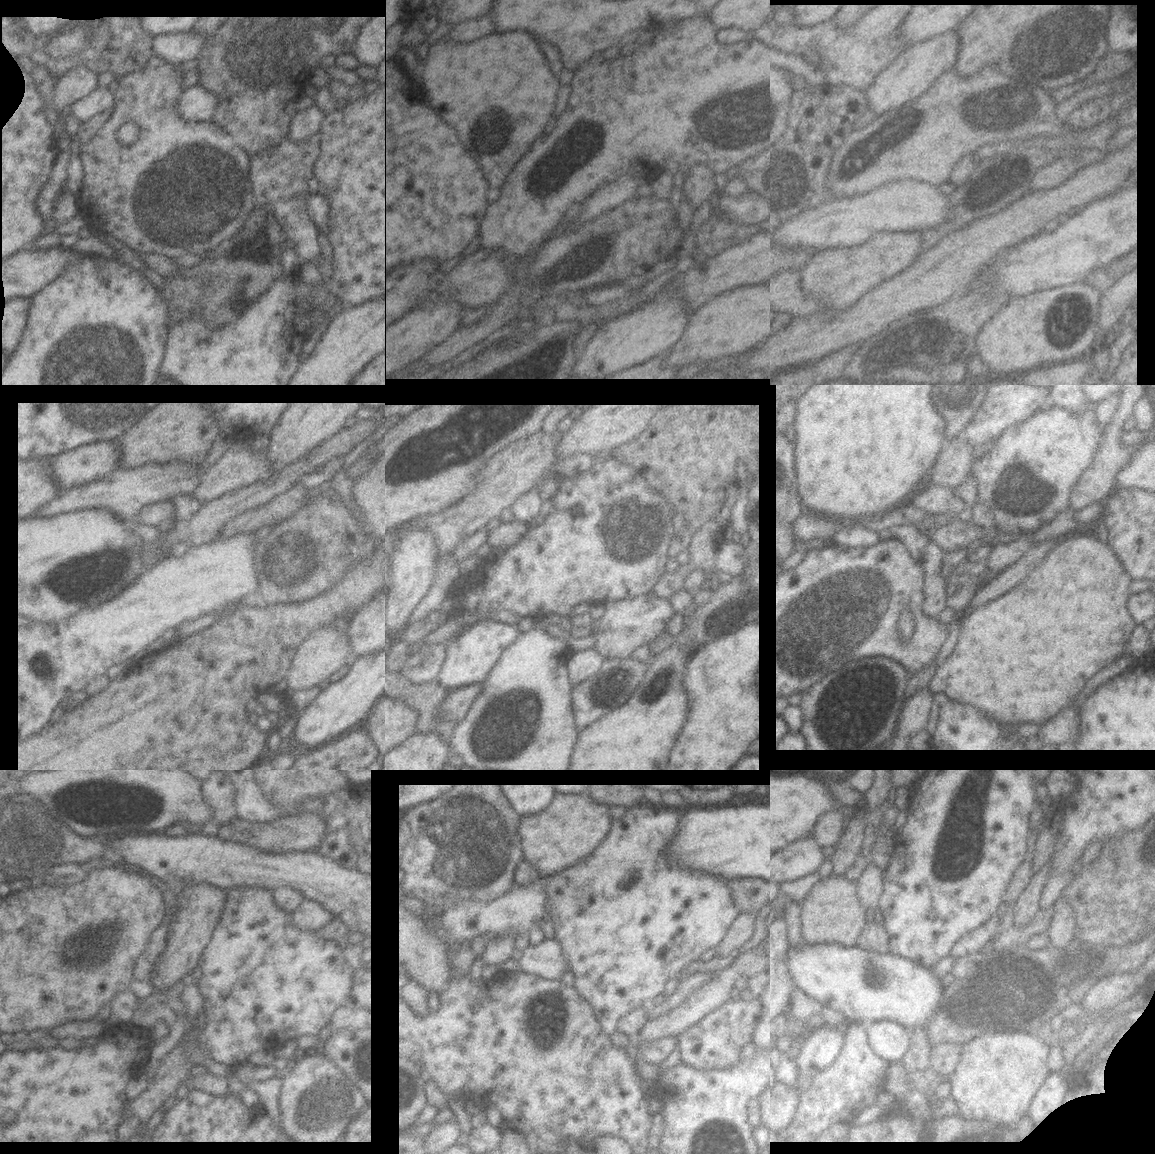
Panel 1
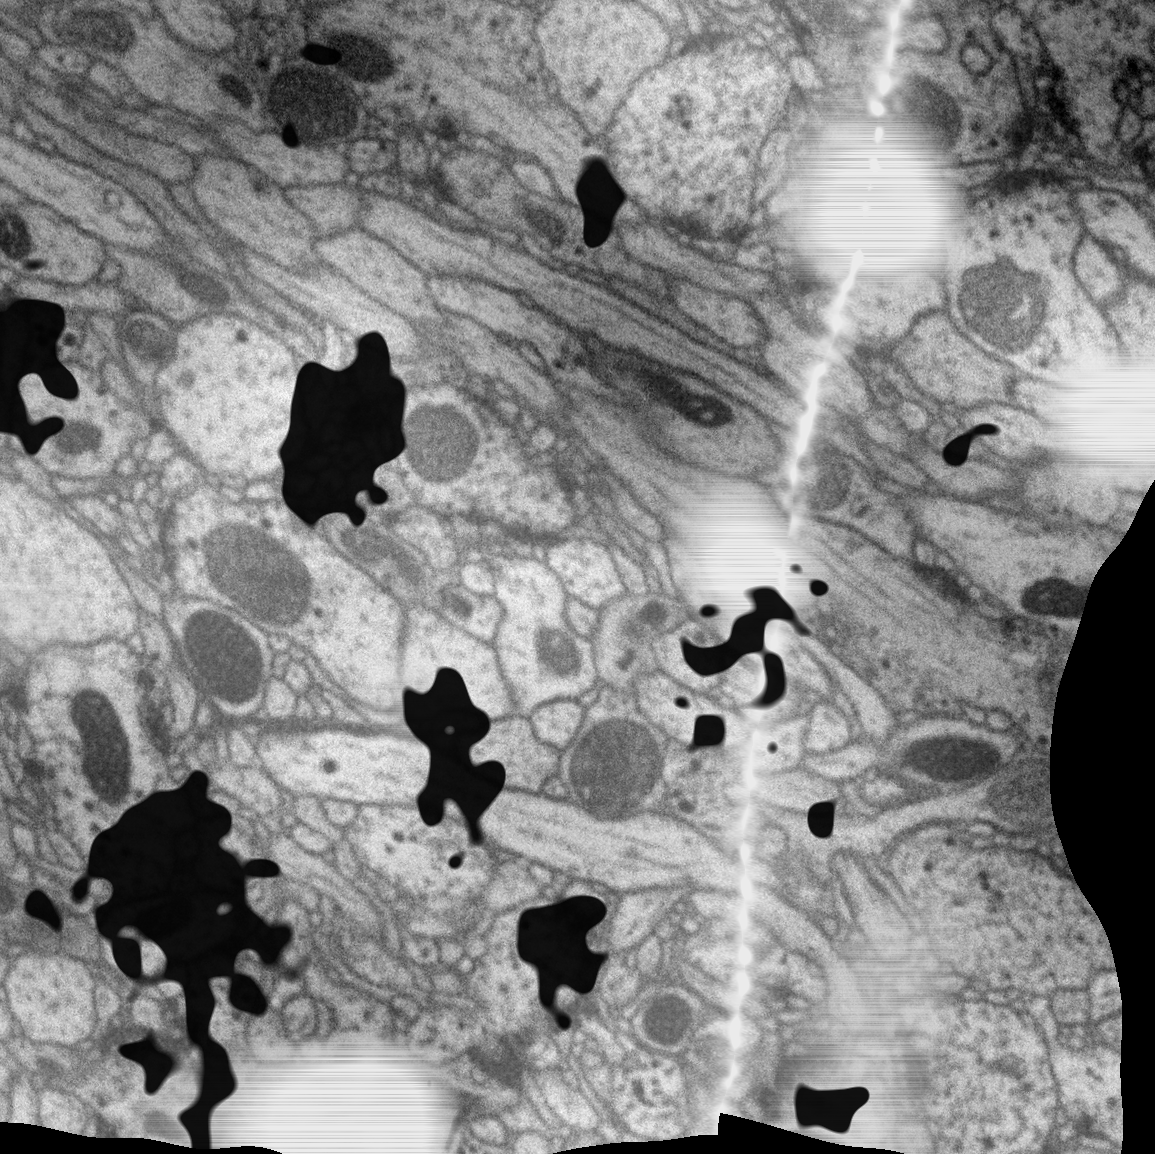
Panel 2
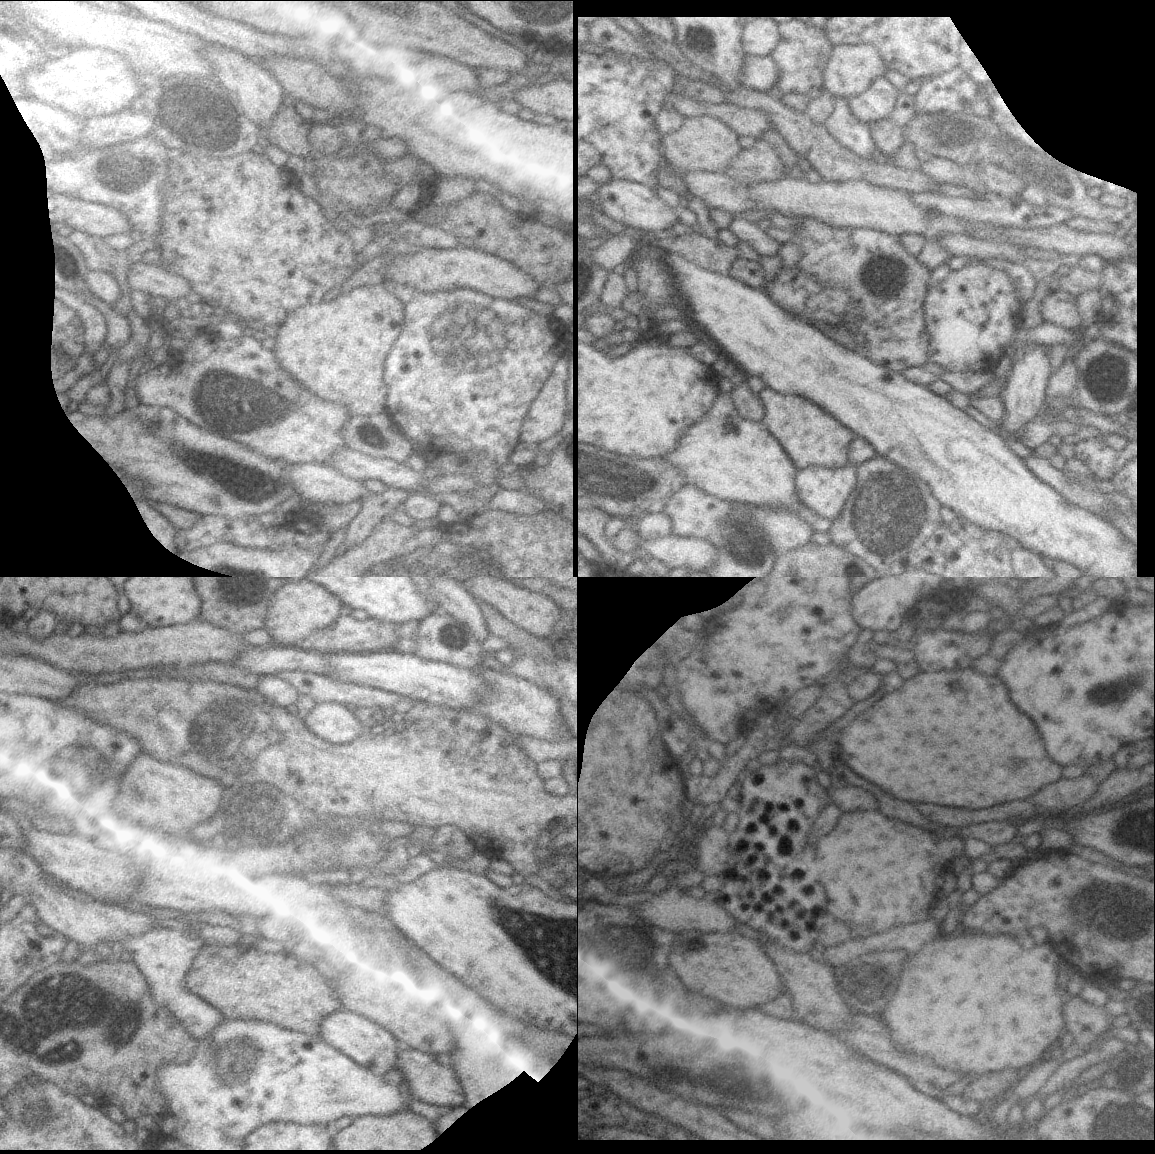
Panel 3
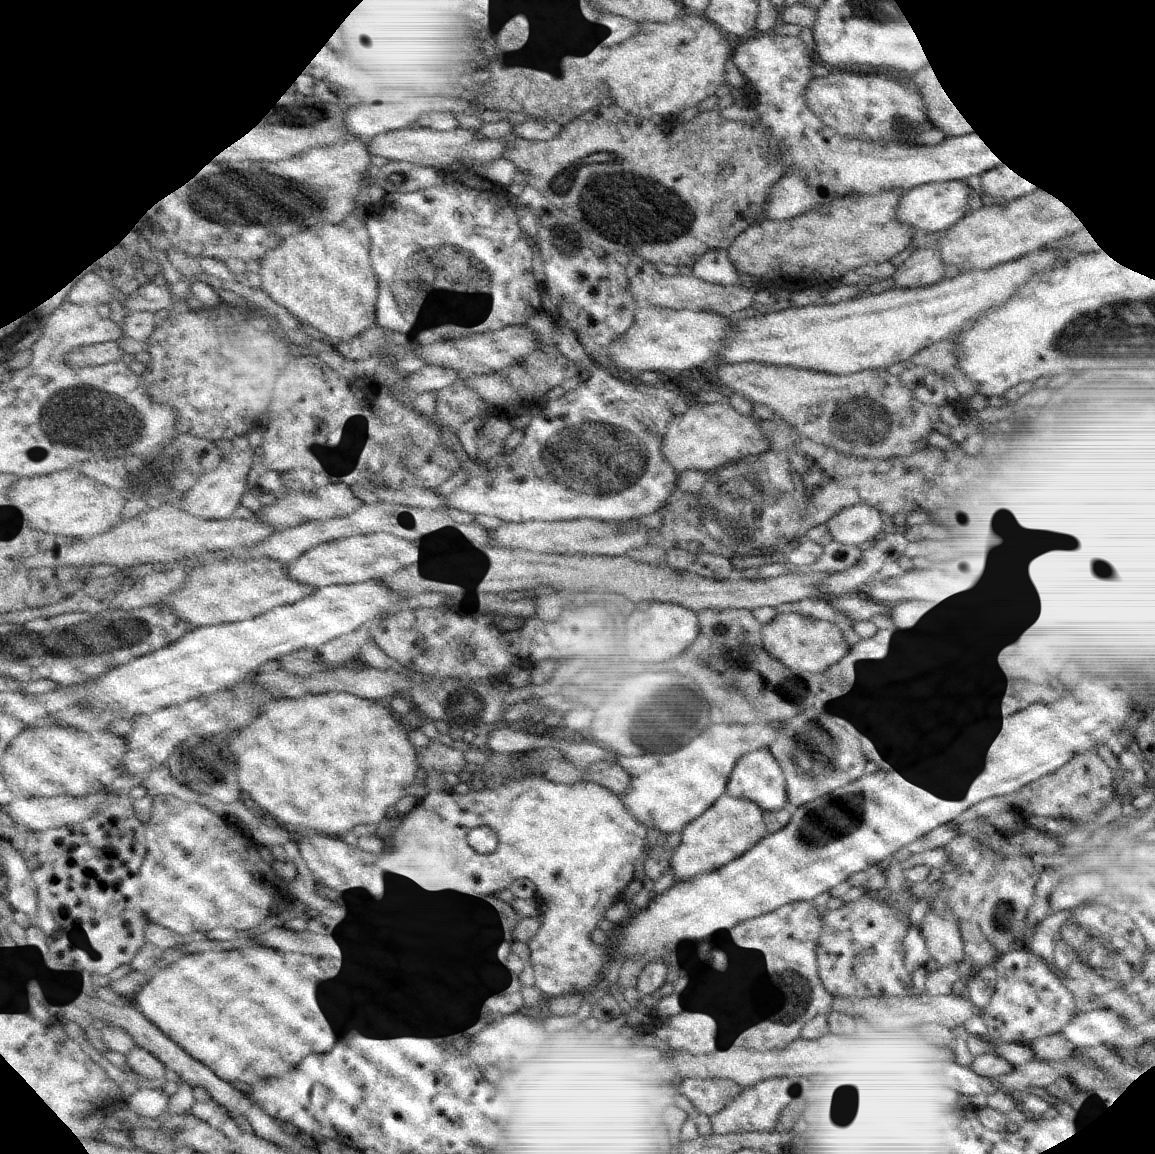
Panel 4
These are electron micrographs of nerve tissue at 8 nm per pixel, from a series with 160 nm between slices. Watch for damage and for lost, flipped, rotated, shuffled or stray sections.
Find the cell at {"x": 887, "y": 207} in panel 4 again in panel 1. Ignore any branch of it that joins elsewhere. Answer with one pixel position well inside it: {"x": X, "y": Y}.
{"x": 180, "y": 429}

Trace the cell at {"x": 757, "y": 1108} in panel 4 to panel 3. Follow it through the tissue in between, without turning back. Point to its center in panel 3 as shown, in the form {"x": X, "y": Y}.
{"x": 843, "y": 125}

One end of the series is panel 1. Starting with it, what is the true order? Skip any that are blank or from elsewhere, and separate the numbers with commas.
1, 2, 3, 4

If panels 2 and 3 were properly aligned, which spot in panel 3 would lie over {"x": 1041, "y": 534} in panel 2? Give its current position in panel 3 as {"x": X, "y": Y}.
{"x": 448, "y": 942}

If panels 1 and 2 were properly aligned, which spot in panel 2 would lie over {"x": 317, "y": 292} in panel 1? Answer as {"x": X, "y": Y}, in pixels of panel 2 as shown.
{"x": 778, "y": 230}

